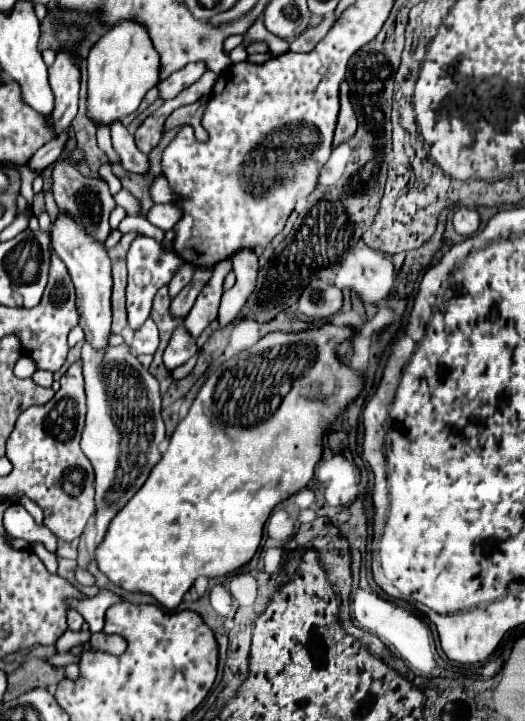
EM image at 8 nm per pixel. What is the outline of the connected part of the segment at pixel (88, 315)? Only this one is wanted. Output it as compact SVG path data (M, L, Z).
M63 214L57 218L57 222L51 228L51 240L55 254L65 262L71 280L77 290L77 310L79 310L79 326L85 332L85 340L95 350L107 350L109 348L109 334L111 334L111 262L107 256L107 250L93 242L91 238L85 238L85 230L77 226L69 214Z

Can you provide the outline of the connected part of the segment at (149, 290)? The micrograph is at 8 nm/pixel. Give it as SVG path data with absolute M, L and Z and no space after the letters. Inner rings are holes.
M137 234L135 240L131 242L131 248L127 252L127 272L129 272L129 286L127 286L127 314L129 314L129 326L133 330L137 330L137 326L141 326L147 318L149 318L149 310L151 310L151 300L155 296L155 292L167 284L173 276L173 272L179 268L181 258L177 258L177 254L173 252L161 252L159 244L145 236L145 234Z

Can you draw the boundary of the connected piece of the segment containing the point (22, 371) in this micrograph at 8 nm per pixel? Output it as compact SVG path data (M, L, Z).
M21 356L17 360L17 366L15 366L15 376L17 378L31 378L33 372L37 372L37 364L33 358L27 358L27 356Z

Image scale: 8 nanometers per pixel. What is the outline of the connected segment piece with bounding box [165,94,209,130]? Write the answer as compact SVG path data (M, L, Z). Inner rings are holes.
M209 94L201 96L201 100L193 102L193 104L187 104L187 106L181 106L177 108L165 122L165 130L169 128L175 128L175 126L185 126L185 124L191 124L191 126L199 126L201 124L201 118L203 118L203 112L205 112L205 106L209 102Z

